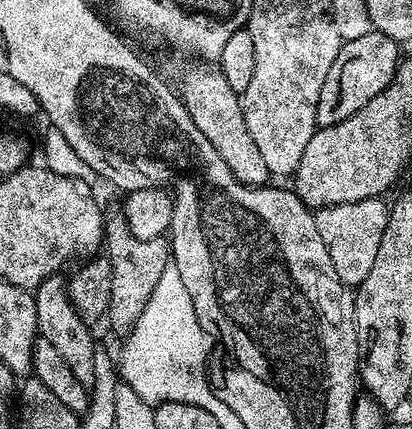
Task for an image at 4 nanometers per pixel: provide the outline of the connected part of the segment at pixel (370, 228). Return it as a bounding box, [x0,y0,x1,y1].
[316,198,389,287]

